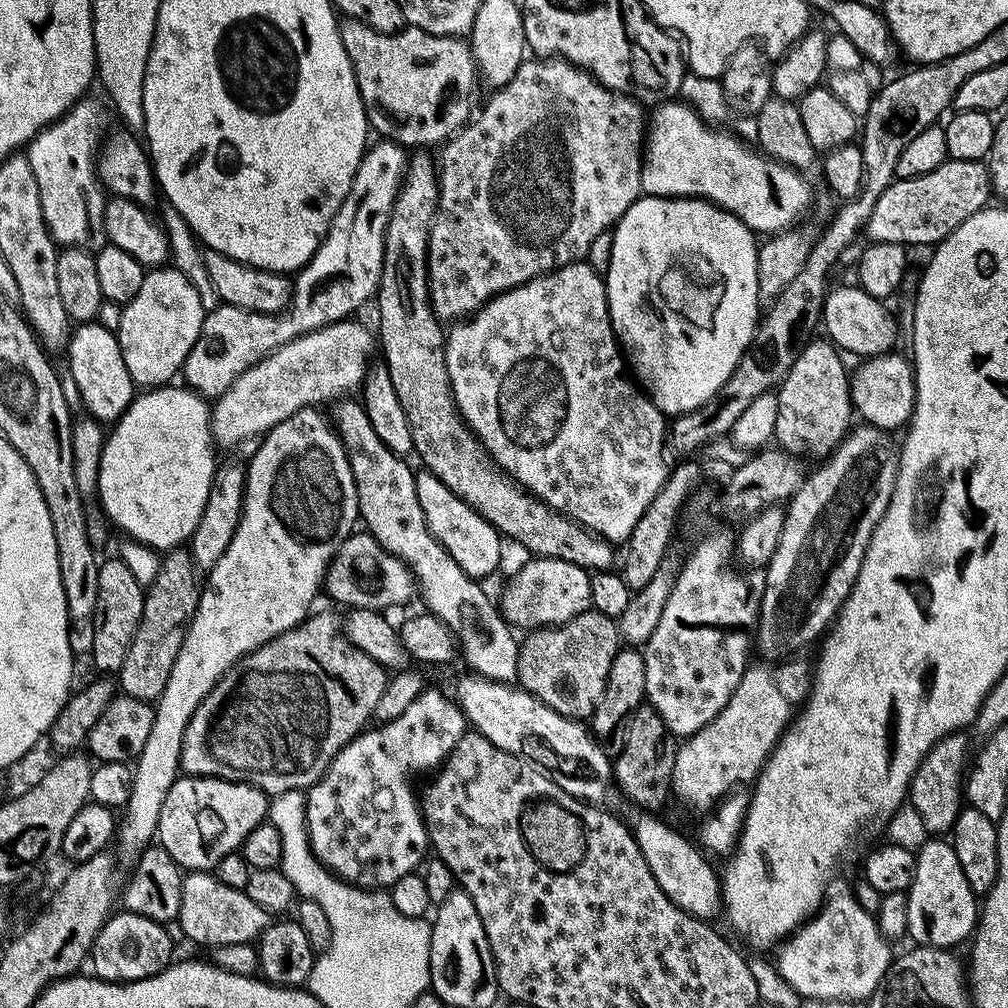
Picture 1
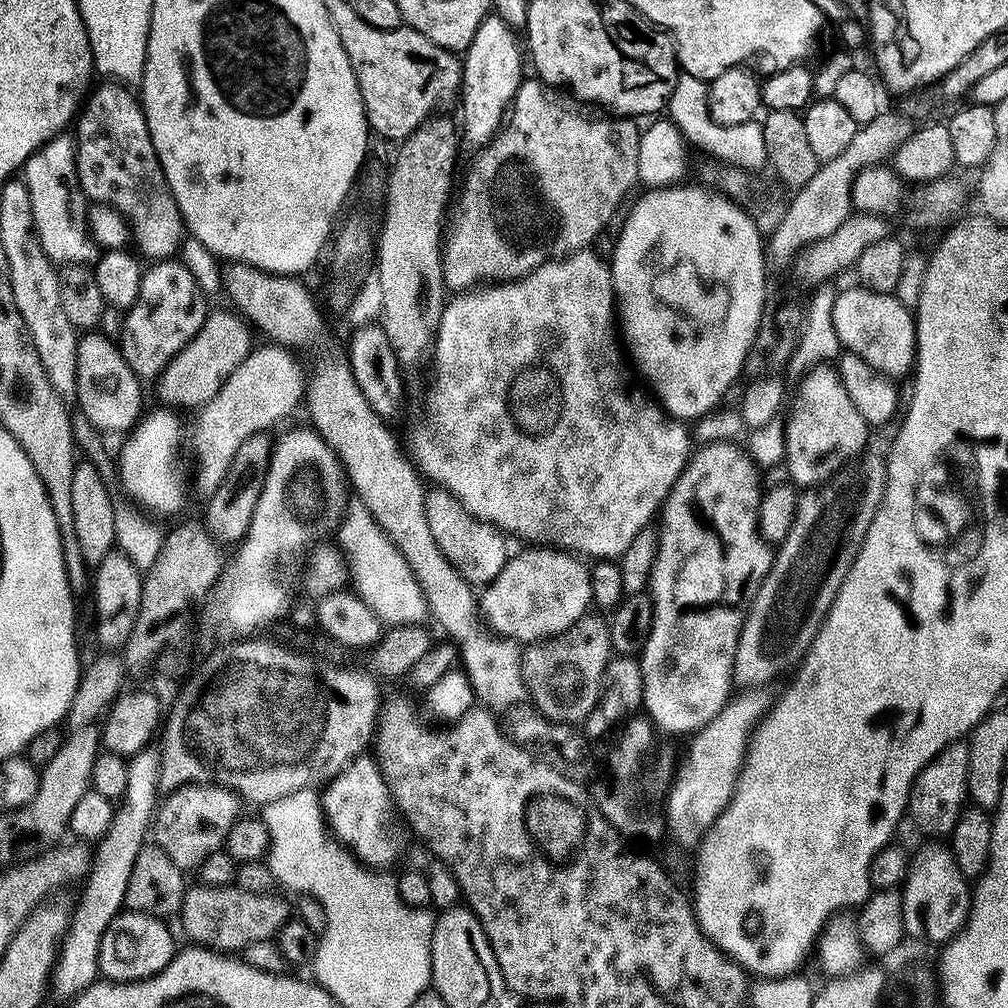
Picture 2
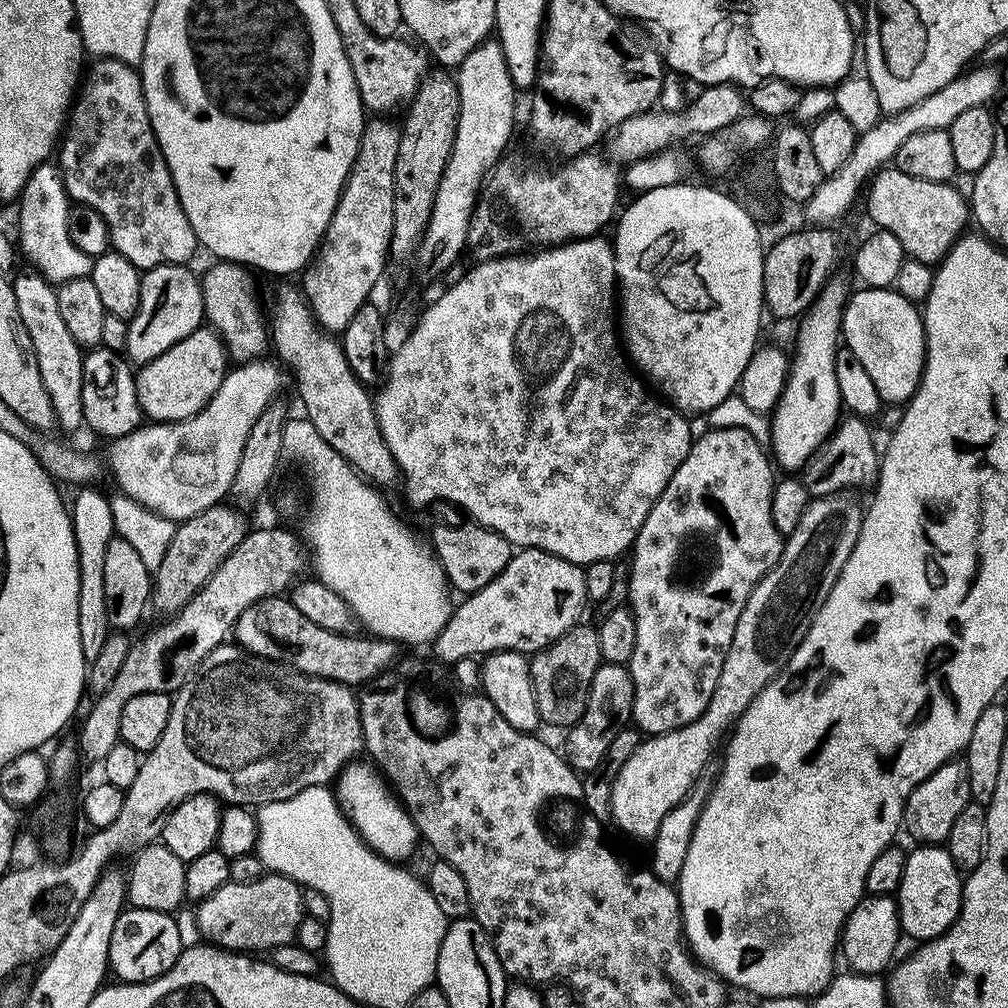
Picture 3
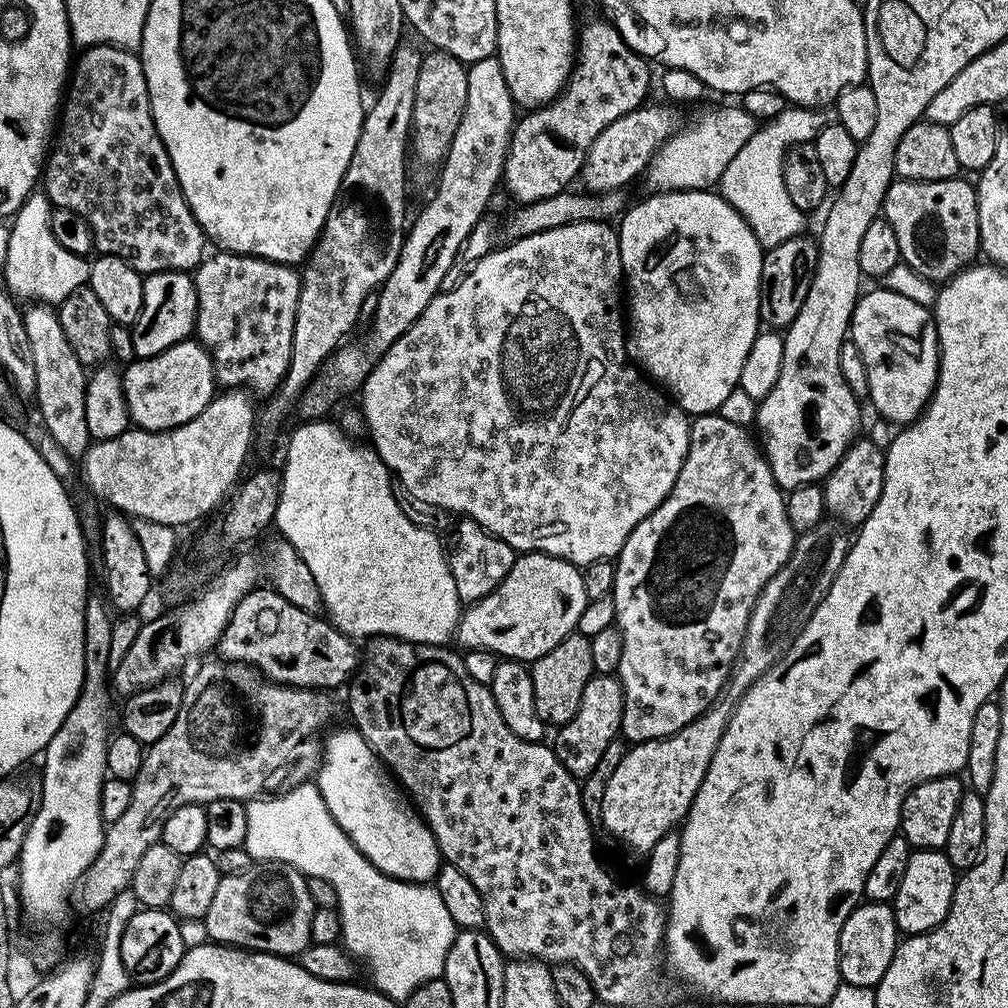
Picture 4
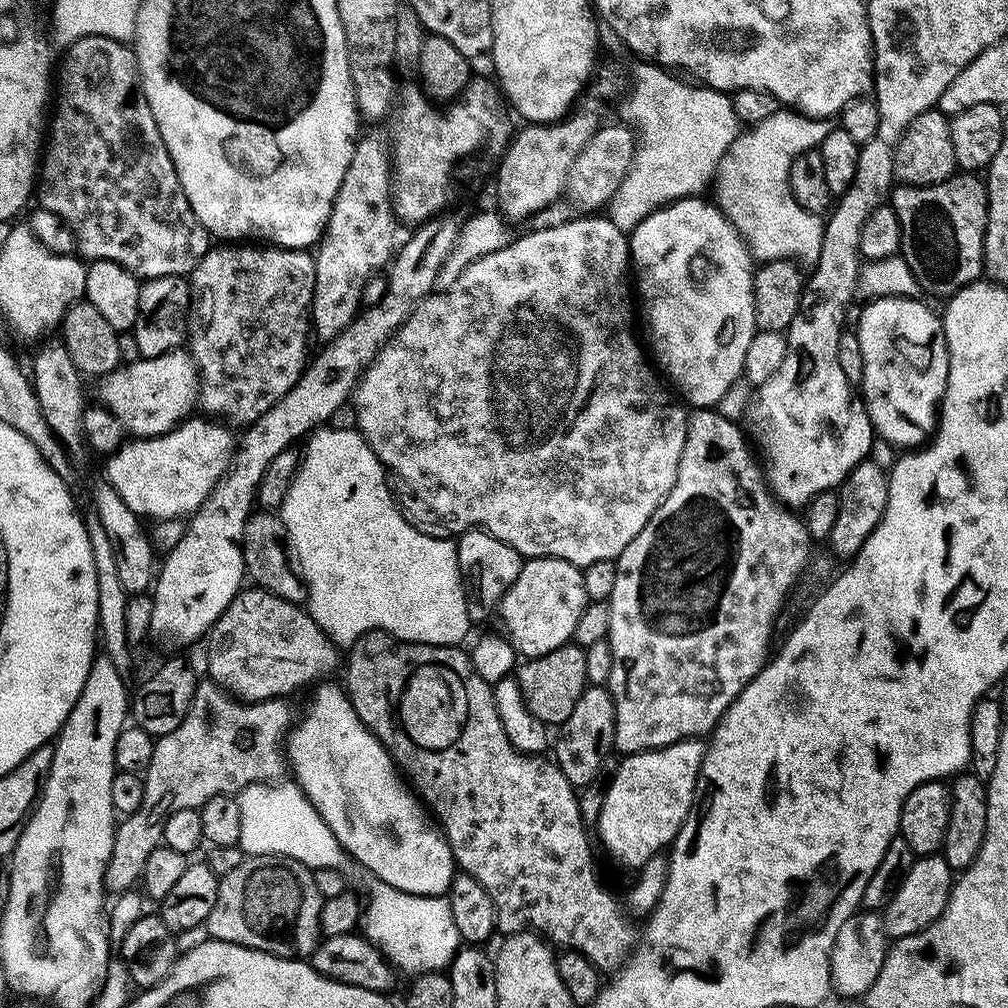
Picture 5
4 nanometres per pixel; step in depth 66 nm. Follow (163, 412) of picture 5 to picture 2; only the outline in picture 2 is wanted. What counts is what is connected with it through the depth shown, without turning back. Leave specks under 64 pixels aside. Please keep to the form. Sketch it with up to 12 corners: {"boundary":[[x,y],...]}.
{"boundary":[[235,311],[212,312],[160,371],[156,396],[199,410],[254,347]]}

